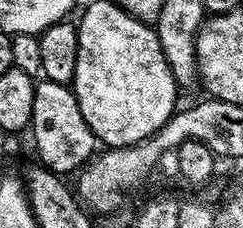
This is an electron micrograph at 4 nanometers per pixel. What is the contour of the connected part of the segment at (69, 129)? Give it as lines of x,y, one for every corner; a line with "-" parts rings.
45,79
35,84
29,132
34,133
34,145
38,148
37,160
51,173
77,174
95,156
94,132
92,127
88,127
88,123
84,123
80,103
70,85
52,83

